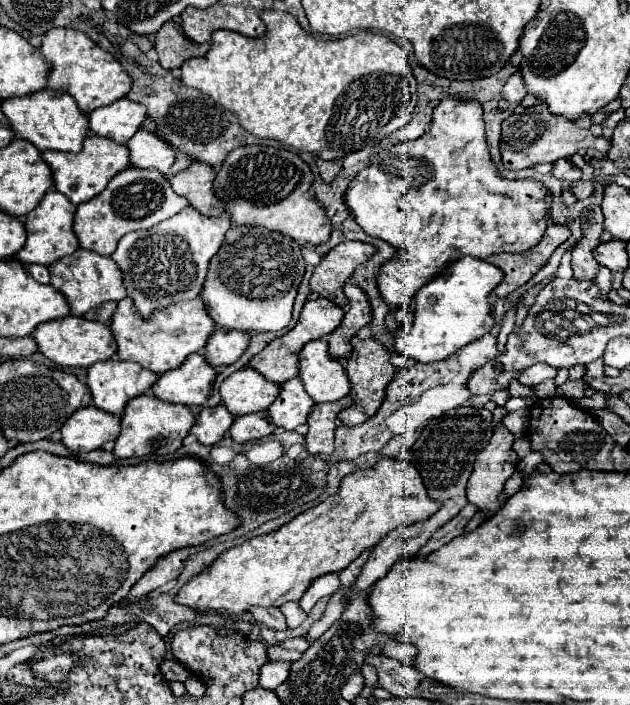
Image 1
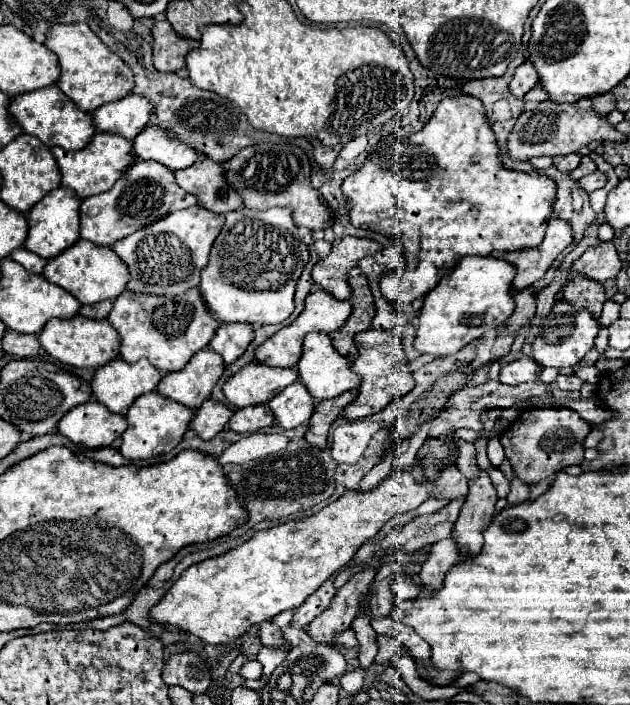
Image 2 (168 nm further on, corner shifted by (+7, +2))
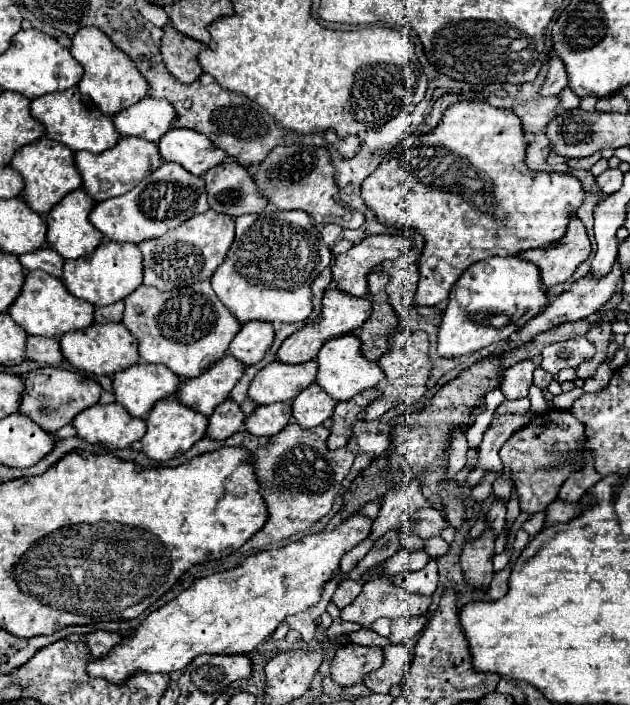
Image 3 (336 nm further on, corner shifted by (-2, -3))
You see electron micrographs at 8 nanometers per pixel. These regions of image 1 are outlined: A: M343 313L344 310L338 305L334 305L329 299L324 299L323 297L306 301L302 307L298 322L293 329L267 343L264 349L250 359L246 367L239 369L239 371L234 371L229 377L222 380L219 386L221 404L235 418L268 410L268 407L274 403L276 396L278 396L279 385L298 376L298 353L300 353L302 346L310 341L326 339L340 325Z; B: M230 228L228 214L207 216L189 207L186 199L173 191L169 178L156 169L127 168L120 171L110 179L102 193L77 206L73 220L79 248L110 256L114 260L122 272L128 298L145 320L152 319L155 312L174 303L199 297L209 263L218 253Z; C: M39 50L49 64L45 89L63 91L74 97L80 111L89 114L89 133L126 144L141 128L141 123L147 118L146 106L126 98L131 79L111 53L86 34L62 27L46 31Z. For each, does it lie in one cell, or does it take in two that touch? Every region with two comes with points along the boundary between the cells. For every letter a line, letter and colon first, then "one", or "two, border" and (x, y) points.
A: two, border (246, 366), (250, 366), (267, 380), (278, 385)
B: two, border (188, 207), (182, 208), (172, 216), (149, 228), (128, 232), (117, 243), (111, 255)
C: two, border (125, 97), (122, 96), (108, 104), (95, 108), (89, 114)

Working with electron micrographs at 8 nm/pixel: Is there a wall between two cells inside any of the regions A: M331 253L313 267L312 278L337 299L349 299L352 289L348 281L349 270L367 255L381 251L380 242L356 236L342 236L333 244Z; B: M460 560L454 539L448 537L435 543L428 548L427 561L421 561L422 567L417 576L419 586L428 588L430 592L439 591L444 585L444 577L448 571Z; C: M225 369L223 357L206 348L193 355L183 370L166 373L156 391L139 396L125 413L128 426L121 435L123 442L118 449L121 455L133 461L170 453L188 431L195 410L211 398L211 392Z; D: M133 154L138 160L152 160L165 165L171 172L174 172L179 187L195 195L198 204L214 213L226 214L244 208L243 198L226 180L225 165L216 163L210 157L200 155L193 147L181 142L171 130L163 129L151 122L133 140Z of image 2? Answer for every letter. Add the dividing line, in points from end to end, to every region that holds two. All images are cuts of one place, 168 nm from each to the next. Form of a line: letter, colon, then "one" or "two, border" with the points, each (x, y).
A: one
B: one
C: two, border (156, 391), (175, 401), (194, 410)
D: two, border (200, 156), (189, 166), (174, 172)

